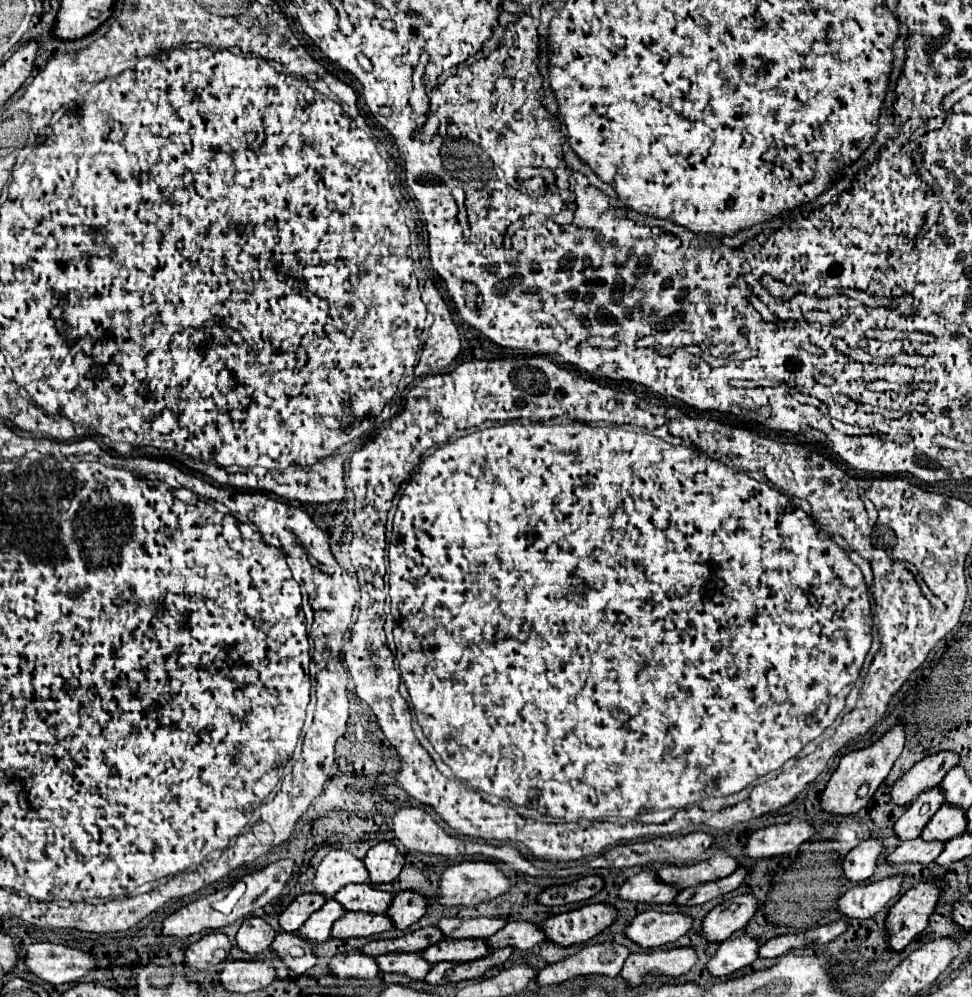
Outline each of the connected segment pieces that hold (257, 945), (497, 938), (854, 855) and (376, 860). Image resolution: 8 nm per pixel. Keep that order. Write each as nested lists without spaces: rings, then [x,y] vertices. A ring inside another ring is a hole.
[[[260,917],[246,919],[236,935],[236,945],[248,955],[260,955],[274,941],[276,931]]]
[[[516,921],[516,923],[508,923],[496,935],[492,935],[486,941],[486,945],[490,947],[490,951],[504,949],[504,947],[512,947],[518,951],[530,951],[534,945],[538,945],[542,941],[544,941],[544,933],[538,925]]]
[[[868,839],[868,841],[856,845],[842,863],[844,877],[852,883],[862,883],[862,881],[870,879],[876,869],[876,861],[878,861],[880,853],[882,853],[882,841],[878,841],[878,839]]]
[[[386,841],[372,847],[364,859],[364,867],[368,869],[368,877],[372,885],[394,881],[402,865],[404,865],[404,855],[392,843]]]

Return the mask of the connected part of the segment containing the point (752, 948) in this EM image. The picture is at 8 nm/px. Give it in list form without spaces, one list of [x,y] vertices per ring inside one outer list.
[[[748,935],[732,937],[720,943],[716,955],[706,963],[706,973],[712,977],[726,977],[758,959],[758,943]]]

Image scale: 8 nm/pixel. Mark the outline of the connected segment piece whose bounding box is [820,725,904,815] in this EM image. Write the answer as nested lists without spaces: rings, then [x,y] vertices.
[[[898,725],[898,727],[892,727],[872,747],[866,747],[866,749],[860,749],[860,751],[850,751],[848,755],[844,755],[840,759],[838,769],[834,771],[834,775],[830,777],[830,781],[828,781],[828,785],[822,793],[820,809],[828,815],[854,815],[860,809],[868,807],[872,795],[882,785],[882,781],[888,777],[894,761],[902,753],[902,747],[904,747],[904,727]]]

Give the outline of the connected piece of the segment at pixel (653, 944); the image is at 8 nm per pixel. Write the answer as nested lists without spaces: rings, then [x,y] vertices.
[[[644,911],[624,929],[624,935],[644,949],[658,949],[678,941],[692,925],[692,919],[682,913]]]

